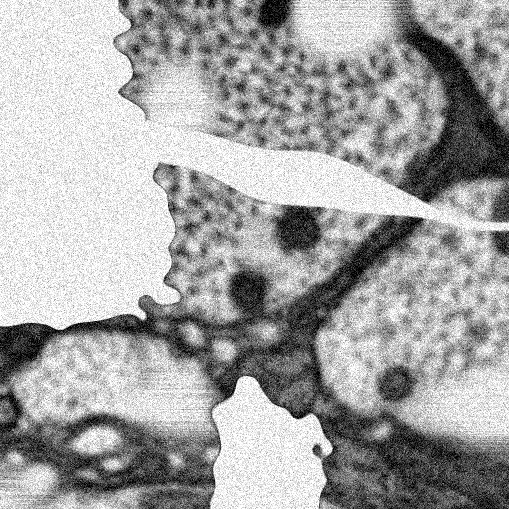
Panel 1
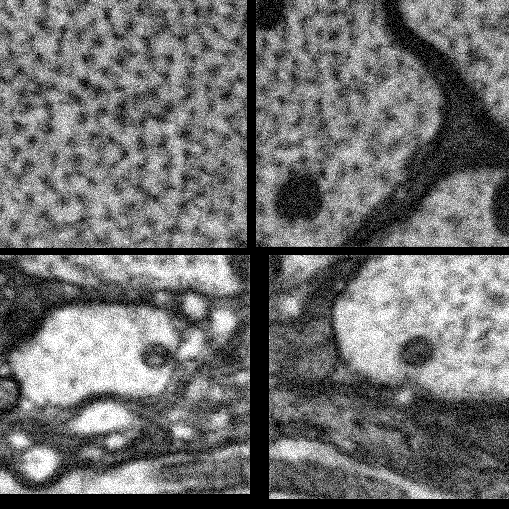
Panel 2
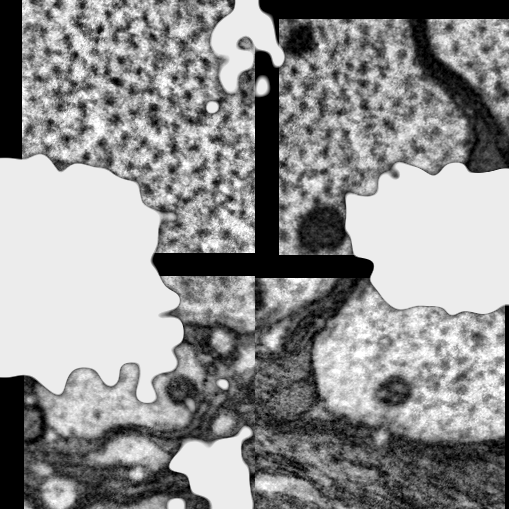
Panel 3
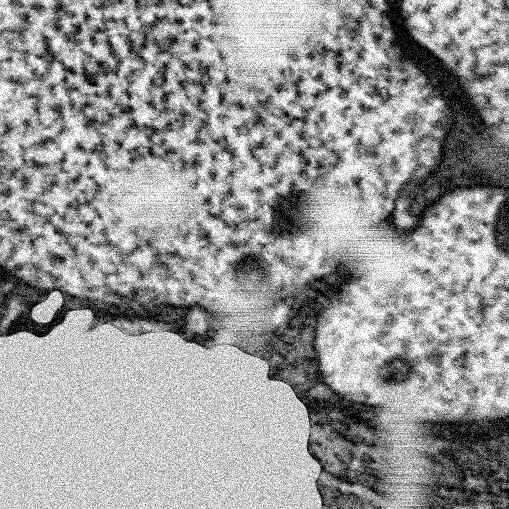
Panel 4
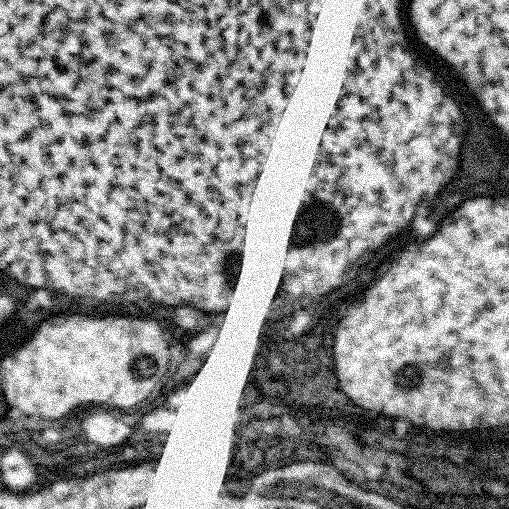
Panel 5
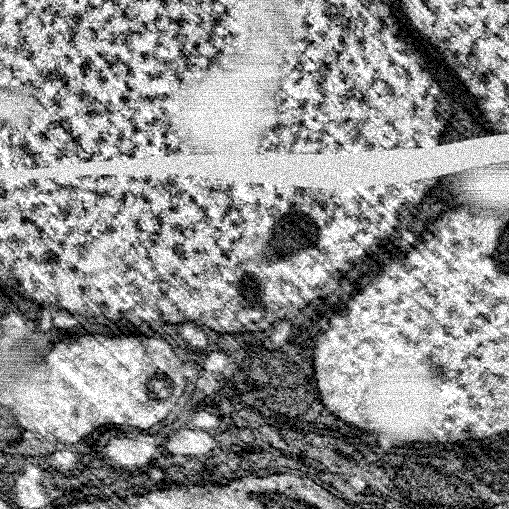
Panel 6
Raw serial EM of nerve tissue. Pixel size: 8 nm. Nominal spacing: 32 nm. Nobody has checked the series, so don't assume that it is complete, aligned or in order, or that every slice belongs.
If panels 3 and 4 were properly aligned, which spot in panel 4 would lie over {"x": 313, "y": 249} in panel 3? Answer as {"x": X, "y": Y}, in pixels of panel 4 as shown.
{"x": 289, "y": 230}

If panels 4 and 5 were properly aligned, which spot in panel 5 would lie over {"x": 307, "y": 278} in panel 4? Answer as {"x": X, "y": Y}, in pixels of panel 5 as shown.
{"x": 328, "y": 285}

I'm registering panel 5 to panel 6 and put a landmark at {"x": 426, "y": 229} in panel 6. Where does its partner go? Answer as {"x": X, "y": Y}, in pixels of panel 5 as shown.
{"x": 444, "y": 219}

